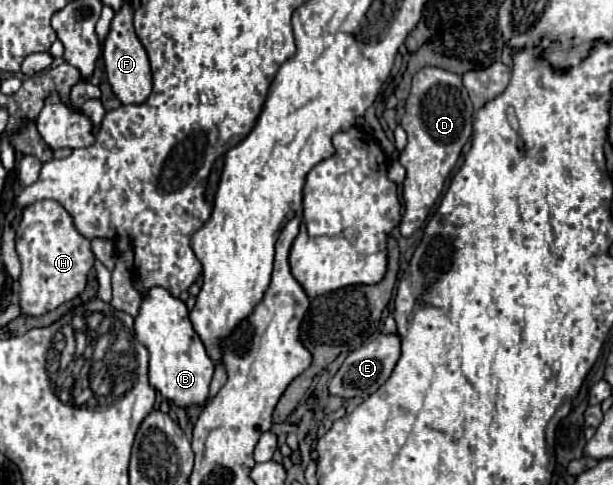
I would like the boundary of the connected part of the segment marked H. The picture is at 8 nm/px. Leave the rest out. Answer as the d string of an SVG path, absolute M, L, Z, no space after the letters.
M40 200L22 210L16 228L16 254L22 268L18 306L26 316L42 316L80 296L86 288L86 276L94 266L90 240L76 230L72 216L56 200Z

